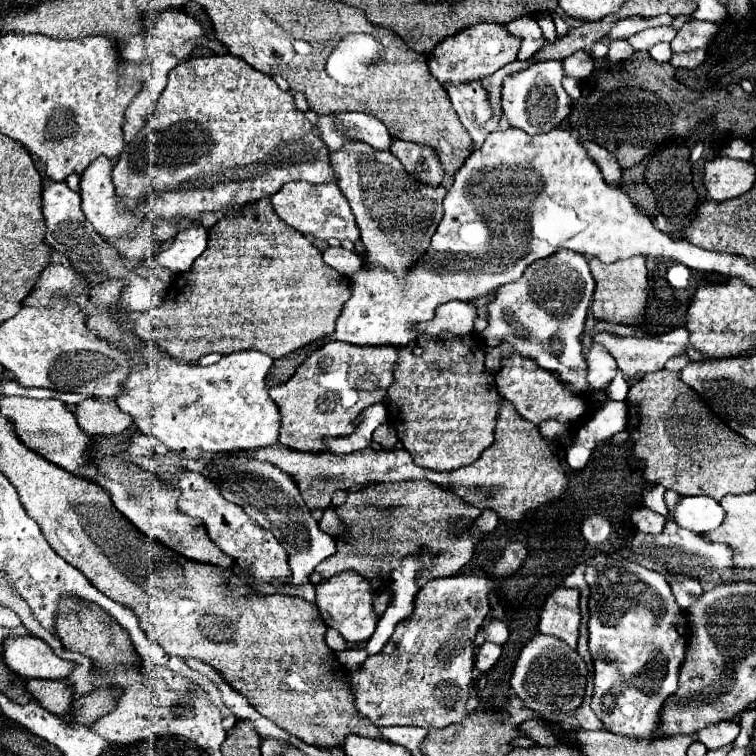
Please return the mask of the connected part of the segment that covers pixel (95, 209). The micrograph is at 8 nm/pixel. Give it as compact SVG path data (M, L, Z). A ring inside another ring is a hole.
M109 158L95 160L93 166L87 166L87 170L81 174L79 188L81 188L81 200L83 200L81 210L87 216L87 220L93 224L93 228L103 236L117 238L117 236L127 234L129 230L137 228L143 222L143 218L133 216L133 214L125 214L125 210L119 208L119 200L117 200L115 186L111 180L111 170L113 170L113 160L109 160Z

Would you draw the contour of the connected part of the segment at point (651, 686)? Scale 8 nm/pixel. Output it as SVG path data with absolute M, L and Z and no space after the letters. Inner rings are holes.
M599 554L589 560L585 578L591 588L589 650L595 664L595 694L591 708L603 720L609 732L631 738L653 738L653 730L659 726L661 706L667 696L675 692L679 682L679 668L689 640L687 616L683 610L679 610L667 576L629 562L619 554Z

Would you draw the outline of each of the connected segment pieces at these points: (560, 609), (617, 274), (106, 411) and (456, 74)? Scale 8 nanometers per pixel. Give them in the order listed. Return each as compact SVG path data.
M559 586L547 598L541 618L539 618L541 634L555 636L555 638L567 642L573 650L577 650L579 624L581 624L579 596L581 596L579 590Z
M633 256L629 260L619 260L613 264L603 264L603 262L591 258L589 268L591 268L595 282L597 282L597 288L593 294L593 304L591 304L591 314L603 322L639 326L643 320L643 314L645 314L647 286L649 286L645 258Z
M87 398L77 404L75 418L81 430L89 436L113 436L133 424L129 414L123 414L113 400Z
M481 22L477 26L469 26L455 36L445 38L435 46L435 50L429 54L429 68L431 74L441 84L463 84L471 80L481 80L503 68L505 64L517 60L519 50L519 38L511 36L503 24L489 24Z

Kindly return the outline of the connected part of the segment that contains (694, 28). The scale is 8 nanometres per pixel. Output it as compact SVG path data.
M689 20L679 30L679 34L675 36L675 40L671 42L671 50L673 50L673 54L679 54L679 52L691 52L691 50L707 48L709 42L713 40L713 36L717 34L717 30L719 30L717 24Z

